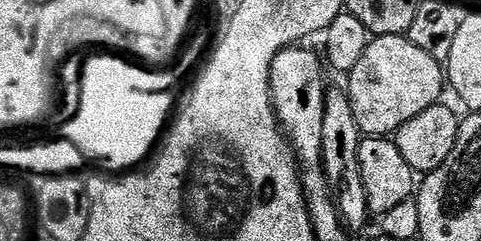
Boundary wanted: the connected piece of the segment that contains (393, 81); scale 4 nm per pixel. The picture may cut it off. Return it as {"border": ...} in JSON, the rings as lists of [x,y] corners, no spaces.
{"border":[[[381,35],[368,41],[361,60],[346,75],[345,93],[351,98],[353,116],[357,116],[363,136],[391,136],[413,116],[436,105],[445,90],[445,70],[429,52],[417,48],[404,35]]]}

